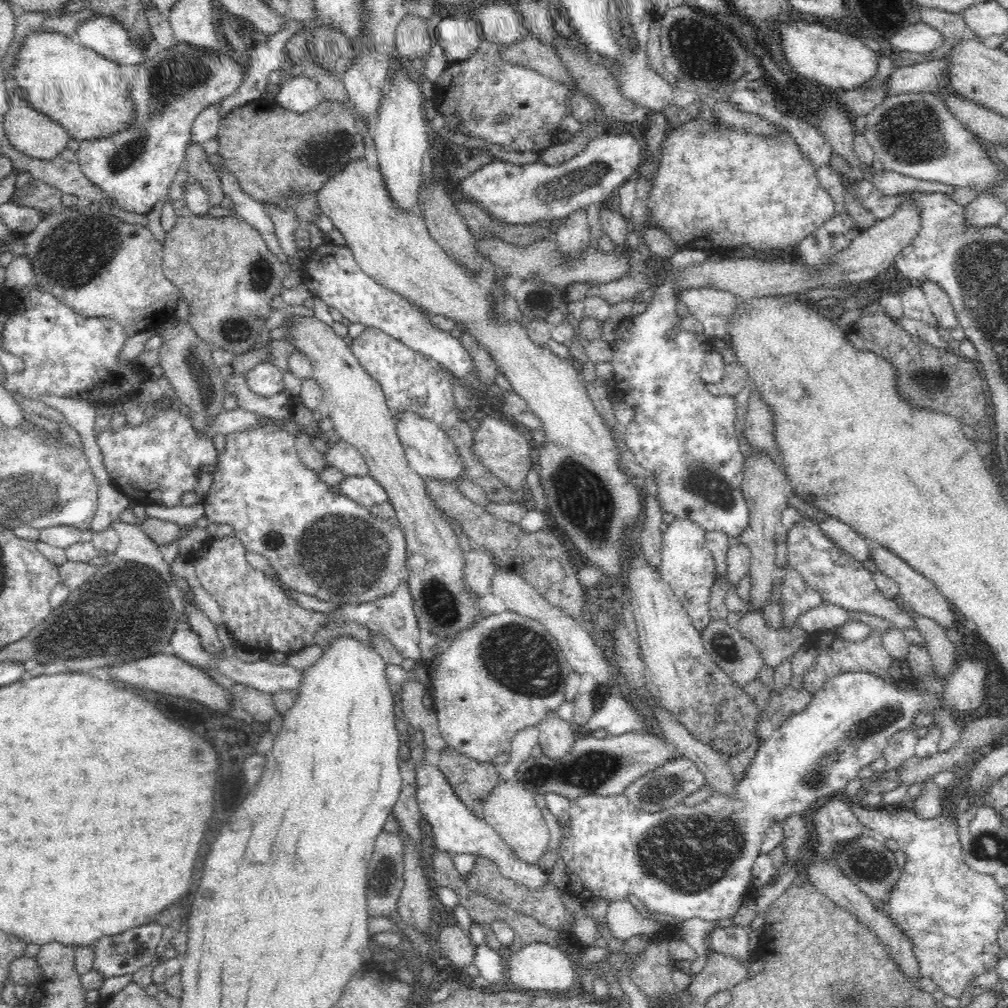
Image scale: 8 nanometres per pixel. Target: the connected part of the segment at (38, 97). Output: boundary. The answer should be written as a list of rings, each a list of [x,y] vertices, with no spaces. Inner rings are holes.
[[[32,30],[11,71],[13,87],[22,90],[28,105],[59,122],[78,141],[106,138],[132,124],[134,101],[118,65],[82,46],[74,37]]]

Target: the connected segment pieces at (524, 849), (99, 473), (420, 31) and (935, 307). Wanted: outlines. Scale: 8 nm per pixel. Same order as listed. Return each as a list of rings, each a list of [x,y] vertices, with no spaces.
[[[515,780],[502,781],[488,794],[488,805],[484,809],[484,820],[500,835],[512,853],[523,862],[530,865],[538,864],[548,849],[550,842],[549,829],[542,815],[542,810],[534,801],[534,794],[526,790],[524,785]]]
[[[92,466],[90,468],[94,478],[98,478],[98,507],[94,520],[90,524],[90,529],[96,533],[110,527],[124,510],[130,508],[130,501],[126,495],[118,490],[116,483],[108,478],[106,467],[104,470],[92,468]]]
[[[405,14],[396,28],[394,43],[398,57],[426,60],[431,49],[427,23],[417,15]]]
[[[922,280],[921,287],[924,293],[926,293],[932,314],[936,317],[937,326],[939,331],[945,333],[947,330],[954,330],[959,328],[959,322],[949,301],[949,296],[944,289],[929,280]]]

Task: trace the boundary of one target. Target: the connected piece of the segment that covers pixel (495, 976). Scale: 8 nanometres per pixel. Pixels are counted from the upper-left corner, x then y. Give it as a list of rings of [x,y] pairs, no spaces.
[[[486,943],[480,944],[475,948],[474,962],[479,970],[479,974],[490,986],[503,987],[506,983],[506,966],[504,964],[504,955],[497,953],[494,949],[488,947]]]

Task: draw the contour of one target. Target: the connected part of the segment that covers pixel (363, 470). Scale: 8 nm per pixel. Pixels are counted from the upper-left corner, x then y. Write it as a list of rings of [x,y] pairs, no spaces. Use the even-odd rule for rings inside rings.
[[[343,441],[330,444],[330,448],[323,454],[325,466],[337,468],[346,476],[364,477],[369,474],[363,456],[354,446]]]

